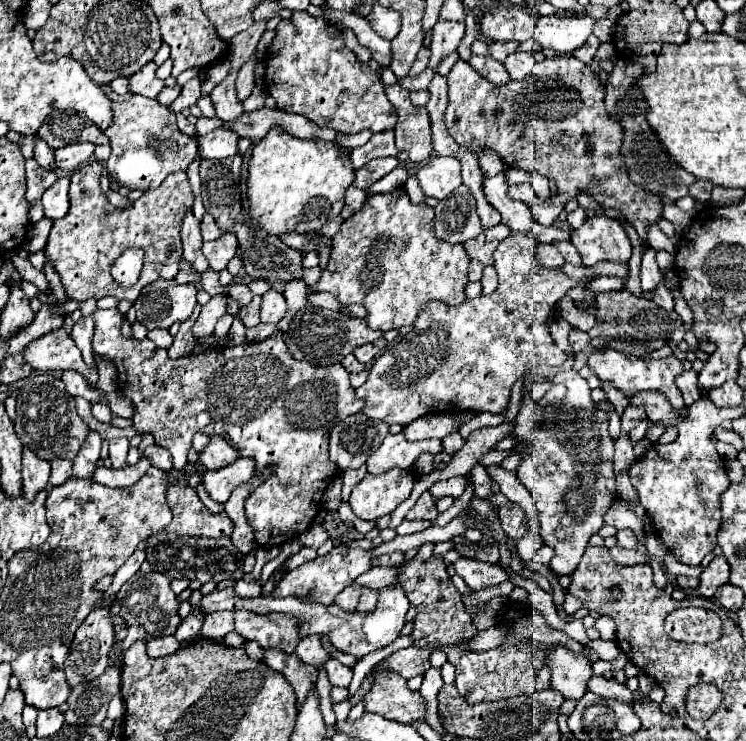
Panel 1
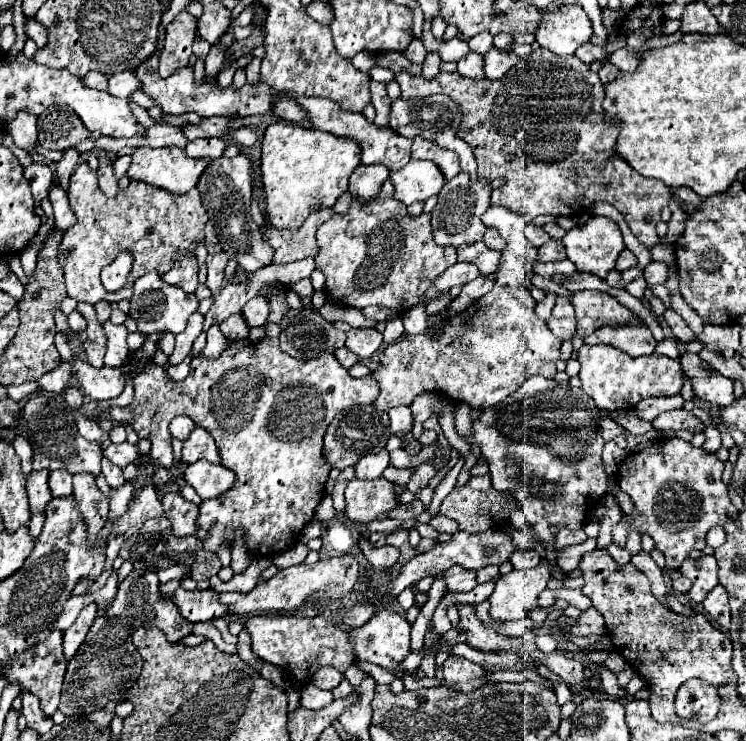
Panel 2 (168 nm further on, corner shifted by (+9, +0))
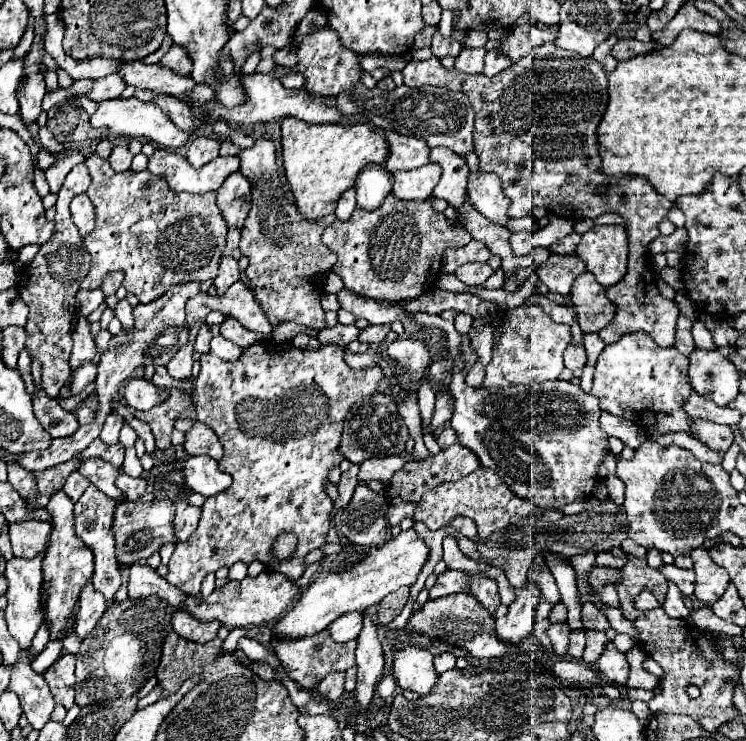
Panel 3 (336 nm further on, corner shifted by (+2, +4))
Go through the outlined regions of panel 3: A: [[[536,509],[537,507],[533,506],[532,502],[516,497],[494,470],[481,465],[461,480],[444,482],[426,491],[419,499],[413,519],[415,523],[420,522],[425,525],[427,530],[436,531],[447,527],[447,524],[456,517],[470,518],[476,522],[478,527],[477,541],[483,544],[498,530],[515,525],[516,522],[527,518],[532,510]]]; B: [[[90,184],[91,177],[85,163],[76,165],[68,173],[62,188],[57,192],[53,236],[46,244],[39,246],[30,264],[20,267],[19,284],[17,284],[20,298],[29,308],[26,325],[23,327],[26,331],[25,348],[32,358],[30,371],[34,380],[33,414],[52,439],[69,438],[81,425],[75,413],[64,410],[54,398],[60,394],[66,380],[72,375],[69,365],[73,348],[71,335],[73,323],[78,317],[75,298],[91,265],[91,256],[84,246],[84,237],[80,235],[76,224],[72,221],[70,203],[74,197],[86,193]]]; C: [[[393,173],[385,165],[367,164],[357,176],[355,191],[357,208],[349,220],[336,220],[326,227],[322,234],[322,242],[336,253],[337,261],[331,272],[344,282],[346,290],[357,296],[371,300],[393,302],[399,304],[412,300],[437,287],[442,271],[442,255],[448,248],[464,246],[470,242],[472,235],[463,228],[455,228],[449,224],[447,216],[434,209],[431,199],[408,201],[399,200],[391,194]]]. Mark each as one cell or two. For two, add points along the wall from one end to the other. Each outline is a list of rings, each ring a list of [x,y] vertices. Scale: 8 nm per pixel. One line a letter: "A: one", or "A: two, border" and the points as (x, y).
A: one
B: two, border (32, 359), (36, 358), (42, 364), (42, 386), (53, 398)
C: two, border (390, 193), (374, 209), (357, 208)

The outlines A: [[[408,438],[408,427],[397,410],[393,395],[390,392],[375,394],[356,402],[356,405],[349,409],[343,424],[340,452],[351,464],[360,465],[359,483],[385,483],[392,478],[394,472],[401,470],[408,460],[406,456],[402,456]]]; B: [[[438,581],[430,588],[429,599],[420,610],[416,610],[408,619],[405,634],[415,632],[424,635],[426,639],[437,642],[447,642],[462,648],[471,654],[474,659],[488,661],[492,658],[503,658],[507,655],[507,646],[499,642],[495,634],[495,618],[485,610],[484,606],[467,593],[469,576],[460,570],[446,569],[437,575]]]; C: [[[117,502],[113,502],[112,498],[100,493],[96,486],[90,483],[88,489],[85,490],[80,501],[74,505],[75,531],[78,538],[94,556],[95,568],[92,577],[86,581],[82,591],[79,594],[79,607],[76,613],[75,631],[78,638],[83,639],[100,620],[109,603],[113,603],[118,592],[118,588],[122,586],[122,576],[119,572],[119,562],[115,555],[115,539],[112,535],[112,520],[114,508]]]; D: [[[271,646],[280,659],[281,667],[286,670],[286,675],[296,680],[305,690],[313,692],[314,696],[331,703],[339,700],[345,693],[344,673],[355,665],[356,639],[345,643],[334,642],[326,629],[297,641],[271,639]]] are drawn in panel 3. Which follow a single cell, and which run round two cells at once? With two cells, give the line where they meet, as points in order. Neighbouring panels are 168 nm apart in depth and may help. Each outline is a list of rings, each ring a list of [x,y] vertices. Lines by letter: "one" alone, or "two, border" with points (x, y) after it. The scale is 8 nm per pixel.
A: two, border (401, 455), (369, 457), (360, 465)
B: two, border (466, 592), (459, 591), (447, 596), (431, 599)
C: two, border (92, 577), (91, 582), (93, 586), (103, 595), (103, 598), (108, 603)
D: two, border (343, 673), (336, 671), (328, 673), (315, 686), (313, 692)

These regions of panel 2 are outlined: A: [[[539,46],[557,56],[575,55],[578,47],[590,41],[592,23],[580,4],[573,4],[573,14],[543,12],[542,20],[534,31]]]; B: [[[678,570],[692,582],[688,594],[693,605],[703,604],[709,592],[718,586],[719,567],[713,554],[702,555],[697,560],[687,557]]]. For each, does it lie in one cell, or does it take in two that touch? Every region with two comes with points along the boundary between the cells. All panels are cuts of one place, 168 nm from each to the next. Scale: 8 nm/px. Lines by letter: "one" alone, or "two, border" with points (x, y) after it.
A: one
B: one

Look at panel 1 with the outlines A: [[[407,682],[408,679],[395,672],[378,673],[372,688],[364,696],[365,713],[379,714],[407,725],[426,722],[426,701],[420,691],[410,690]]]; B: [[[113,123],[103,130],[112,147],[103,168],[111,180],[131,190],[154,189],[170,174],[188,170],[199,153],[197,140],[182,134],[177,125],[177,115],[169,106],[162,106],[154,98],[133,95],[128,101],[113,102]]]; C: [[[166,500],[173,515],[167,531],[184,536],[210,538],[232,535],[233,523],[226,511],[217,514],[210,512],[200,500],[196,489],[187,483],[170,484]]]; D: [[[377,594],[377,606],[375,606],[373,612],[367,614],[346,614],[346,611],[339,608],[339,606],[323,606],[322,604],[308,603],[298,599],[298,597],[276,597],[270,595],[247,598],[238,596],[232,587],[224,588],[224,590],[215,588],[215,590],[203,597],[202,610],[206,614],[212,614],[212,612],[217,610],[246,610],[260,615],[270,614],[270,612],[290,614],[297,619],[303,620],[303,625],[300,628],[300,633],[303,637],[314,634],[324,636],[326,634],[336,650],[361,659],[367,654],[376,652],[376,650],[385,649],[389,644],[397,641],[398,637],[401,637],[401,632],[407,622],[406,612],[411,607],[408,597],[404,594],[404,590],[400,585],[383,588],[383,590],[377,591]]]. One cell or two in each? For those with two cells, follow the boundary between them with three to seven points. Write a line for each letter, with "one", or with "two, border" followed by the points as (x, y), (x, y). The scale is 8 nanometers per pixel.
A: one
B: one
C: one
D: one

